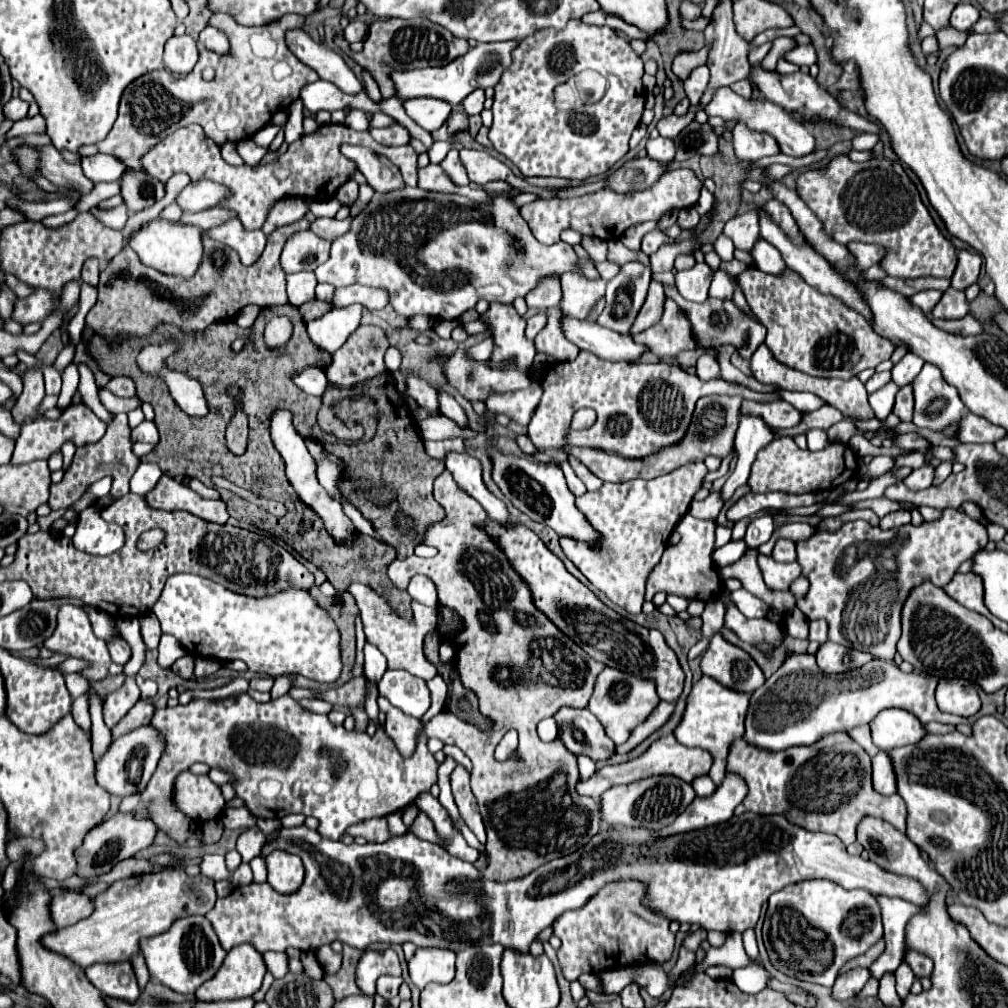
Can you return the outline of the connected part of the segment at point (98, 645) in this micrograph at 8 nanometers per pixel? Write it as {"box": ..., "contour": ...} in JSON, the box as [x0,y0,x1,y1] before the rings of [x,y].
{"box":[43,605,111,681],"contour":[[[63,605],[59,609],[59,617],[57,617],[57,629],[53,631],[53,635],[49,639],[43,641],[43,647],[47,647],[51,653],[59,653],[59,655],[65,655],[65,657],[75,657],[75,659],[83,659],[87,661],[87,667],[79,671],[79,675],[83,675],[87,681],[103,681],[109,671],[109,663],[111,663],[111,657],[107,653],[107,647],[105,647],[105,641],[97,639],[93,629],[91,629],[91,621],[87,617],[87,613],[81,609],[81,607],[75,607],[75,605]]]}

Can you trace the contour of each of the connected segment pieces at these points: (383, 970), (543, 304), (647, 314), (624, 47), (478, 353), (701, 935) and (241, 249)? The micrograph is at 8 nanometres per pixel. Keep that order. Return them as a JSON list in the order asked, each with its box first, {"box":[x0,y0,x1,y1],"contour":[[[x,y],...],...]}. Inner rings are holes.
[{"box":[357,949,401,995],"contour":[[[393,949],[365,951],[357,965],[357,985],[365,995],[375,995],[375,981],[379,975],[401,975],[399,959]]]},{"box":[525,275,561,311],"contour":[[[547,275],[539,281],[537,289],[533,289],[529,293],[529,297],[525,297],[527,307],[529,309],[537,309],[537,311],[545,311],[553,305],[557,305],[561,301],[561,287],[559,287],[559,277],[557,275]]]},{"box":[629,279,665,335],"contour":[[[653,279],[649,285],[649,291],[647,291],[647,299],[645,299],[641,311],[637,313],[637,317],[629,329],[631,335],[641,333],[643,329],[649,329],[651,325],[655,325],[655,321],[659,321],[659,315],[663,313],[661,311],[663,309],[663,297],[665,297],[663,285]]]},{"box":[489,19,643,181],"contour":[[[577,19],[569,21],[563,31],[539,29],[517,43],[511,51],[513,63],[495,85],[493,125],[489,127],[493,147],[511,159],[523,175],[581,181],[611,169],[629,151],[629,137],[641,123],[643,59],[611,27],[585,25]],[[583,69],[605,75],[609,87],[603,99],[573,113],[555,109],[553,87],[569,77],[567,71],[579,73]]]},{"box":[471,339,493,361],"contour":[[[485,339],[483,343],[477,343],[471,347],[471,357],[479,357],[479,361],[483,359],[489,359],[493,353],[493,339]]]},{"box":[683,929,707,953],"contour":[[[699,929],[699,931],[695,931],[695,933],[689,933],[689,935],[685,937],[683,945],[685,945],[685,949],[689,949],[689,951],[695,953],[705,937],[707,937],[707,931],[705,931],[705,929]]]},{"box":[207,219,265,265],"contour":[[[229,219],[217,227],[207,229],[207,237],[235,249],[239,253],[243,265],[251,265],[261,255],[261,251],[265,247],[263,231],[261,229],[247,231],[247,229],[243,229],[239,219]]]}]

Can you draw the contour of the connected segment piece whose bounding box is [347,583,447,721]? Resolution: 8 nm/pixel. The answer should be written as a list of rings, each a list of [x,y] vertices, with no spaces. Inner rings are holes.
[[[353,583],[353,585],[349,585],[347,591],[355,597],[357,607],[361,611],[361,621],[363,621],[363,629],[365,629],[367,643],[375,645],[387,657],[387,669],[405,669],[411,675],[421,677],[421,679],[427,681],[427,687],[431,691],[431,709],[423,715],[421,721],[429,721],[431,717],[435,717],[443,709],[443,701],[445,701],[445,695],[447,695],[445,681],[439,679],[439,677],[435,677],[437,675],[435,665],[431,665],[427,661],[427,657],[423,655],[423,637],[425,637],[425,633],[435,631],[435,627],[437,627],[437,609],[413,601],[411,603],[413,621],[405,621],[405,619],[399,619],[395,615],[395,611],[369,585]]]

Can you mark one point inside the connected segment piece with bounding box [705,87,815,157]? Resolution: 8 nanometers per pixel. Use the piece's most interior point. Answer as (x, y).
(758, 114)

